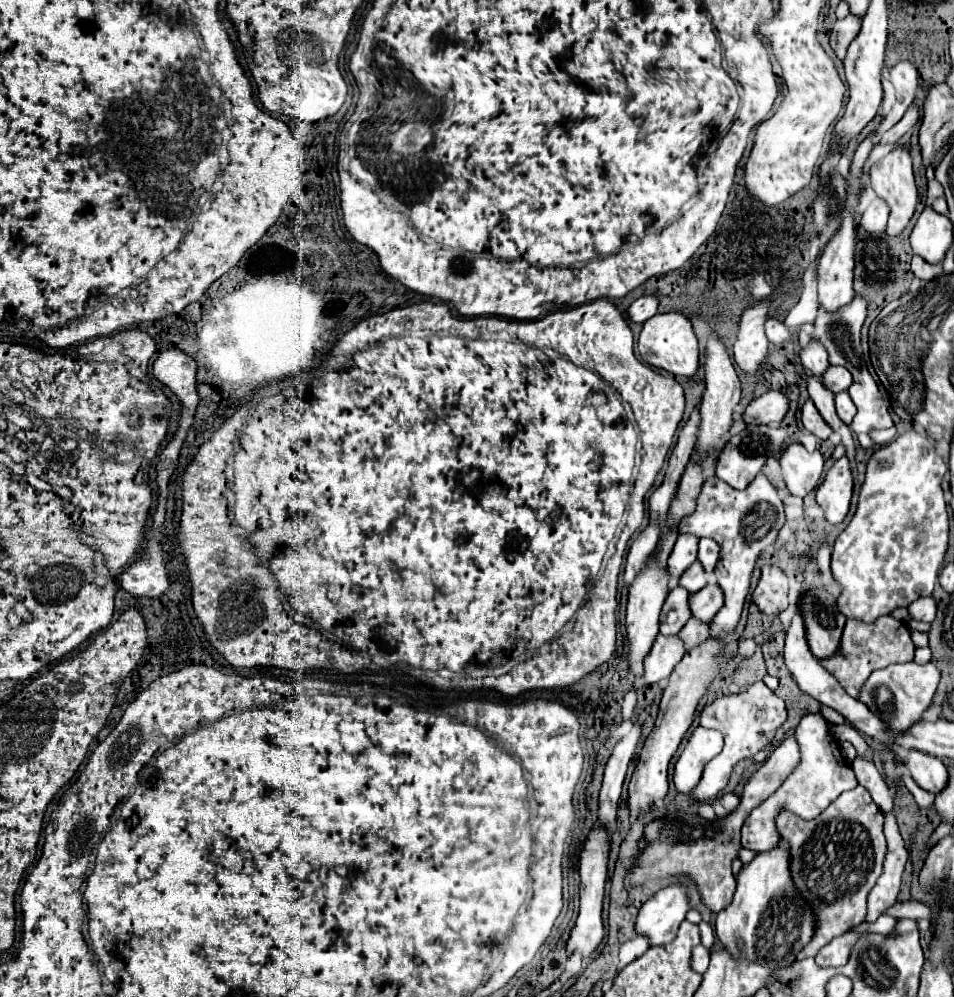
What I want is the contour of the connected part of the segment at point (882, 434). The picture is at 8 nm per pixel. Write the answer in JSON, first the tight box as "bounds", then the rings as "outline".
{"bounds":[869,426,897,445],"outline":[[[895,426],[884,429],[884,430],[875,430],[869,433],[869,436],[873,440],[873,442],[877,445],[886,445],[897,437],[897,429]]]}

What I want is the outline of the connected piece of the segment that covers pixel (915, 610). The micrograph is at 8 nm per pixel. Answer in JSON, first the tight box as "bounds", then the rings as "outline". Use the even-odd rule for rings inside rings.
{"bounds":[908,597,936,623],"outline":[[[920,597],[912,605],[908,605],[908,613],[916,621],[932,623],[936,617],[936,601],[932,597]]]}

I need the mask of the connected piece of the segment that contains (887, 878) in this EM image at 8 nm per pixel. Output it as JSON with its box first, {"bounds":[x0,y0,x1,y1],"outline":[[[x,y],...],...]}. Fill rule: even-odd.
{"bounds":[866,815,908,921],"outline":[[[890,815],[886,817],[884,823],[884,835],[888,841],[888,855],[884,861],[884,871],[880,879],[876,881],[874,889],[868,895],[868,915],[866,921],[876,921],[884,909],[896,903],[898,891],[900,891],[900,881],[904,873],[904,865],[908,861],[908,851],[906,845],[898,833],[896,817]]]}

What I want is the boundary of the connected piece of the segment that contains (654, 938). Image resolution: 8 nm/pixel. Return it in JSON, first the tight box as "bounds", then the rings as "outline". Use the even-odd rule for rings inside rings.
{"bounds":[636,885,688,947],"outline":[[[682,885],[664,887],[638,911],[636,933],[644,935],[650,947],[666,945],[676,937],[676,929],[684,921],[688,909],[688,895]]]}

